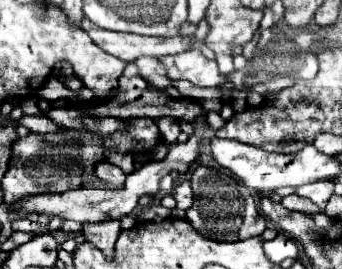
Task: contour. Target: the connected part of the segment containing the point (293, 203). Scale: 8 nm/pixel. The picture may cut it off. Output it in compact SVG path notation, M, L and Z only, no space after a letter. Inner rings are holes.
M289 195L289 197L283 197L283 201L281 201L287 209L291 209L291 211L301 211L301 213L321 213L321 209L315 205L315 203L311 203L311 201L307 201L307 199L303 199L303 197L299 197L299 195Z

